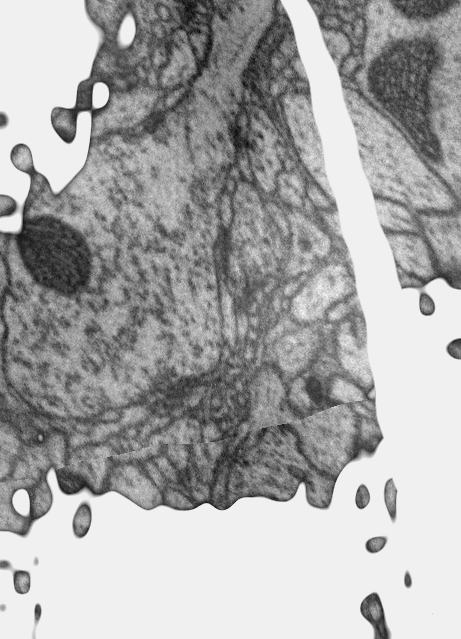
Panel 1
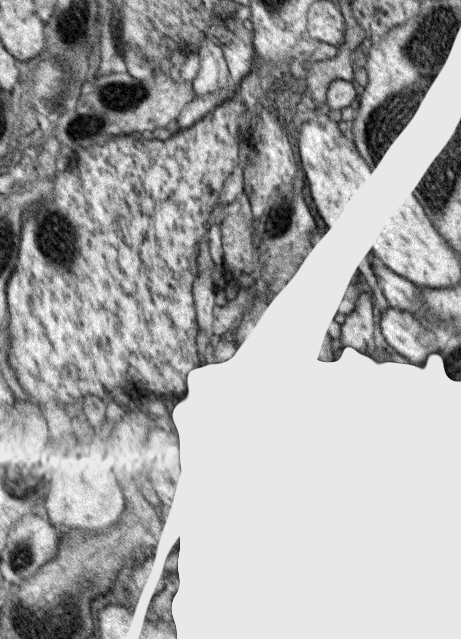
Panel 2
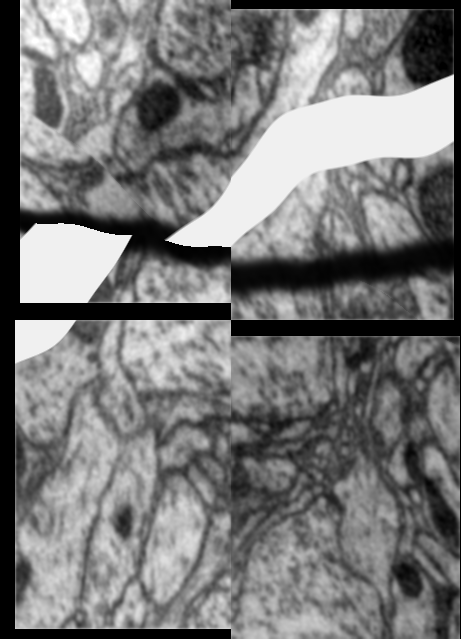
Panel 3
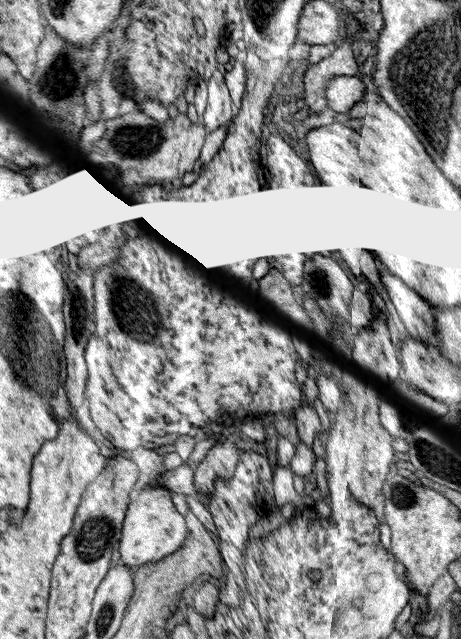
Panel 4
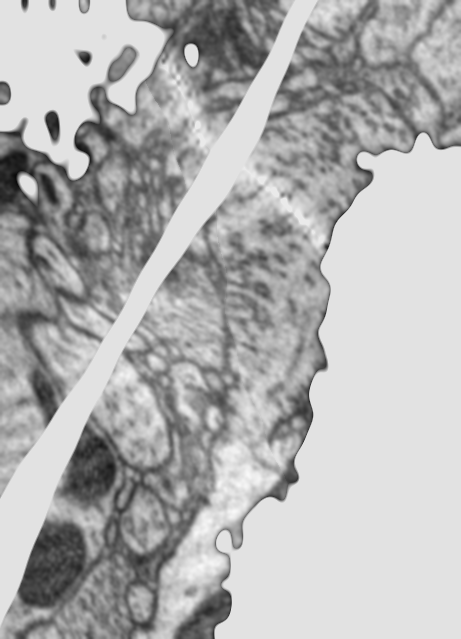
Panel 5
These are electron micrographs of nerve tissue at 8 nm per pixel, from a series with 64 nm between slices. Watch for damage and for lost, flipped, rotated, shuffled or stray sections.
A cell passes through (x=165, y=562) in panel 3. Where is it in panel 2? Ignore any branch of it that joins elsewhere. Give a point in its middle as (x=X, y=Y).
(x=86, y=495)

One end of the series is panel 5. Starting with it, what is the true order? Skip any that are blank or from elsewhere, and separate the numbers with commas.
5, 3, 1, 4, 2

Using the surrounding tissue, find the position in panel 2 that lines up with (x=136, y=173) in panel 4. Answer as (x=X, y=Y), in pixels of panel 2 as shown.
(x=114, y=125)

